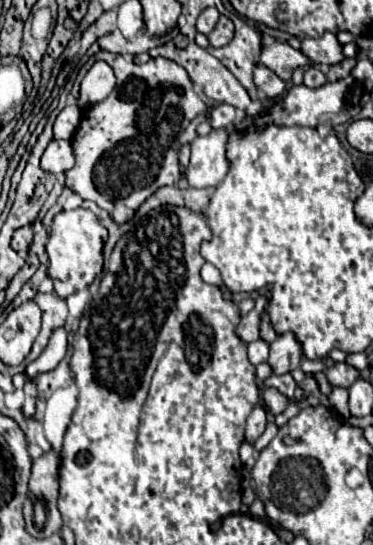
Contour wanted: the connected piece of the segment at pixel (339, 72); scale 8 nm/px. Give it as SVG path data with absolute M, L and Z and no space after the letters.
M345 58L343 62L339 62L339 64L335 64L335 66L329 68L329 72L327 72L327 80L329 80L329 82L335 82L335 80L345 78L345 76L353 70L353 66L355 66L355 60Z

